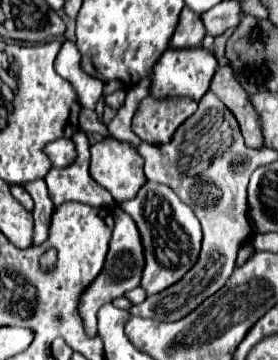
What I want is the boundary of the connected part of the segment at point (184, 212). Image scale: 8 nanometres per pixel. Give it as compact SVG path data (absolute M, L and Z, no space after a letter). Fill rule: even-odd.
M147 180L143 184L143 188L137 192L135 198L125 200L121 204L117 204L123 212L127 212L129 216L133 216L141 238L143 238L143 246L145 246L145 270L143 270L143 280L141 286L147 290L147 294L157 294L165 288L169 288L171 284L179 282L197 262L199 258L199 250L201 250L201 240L203 240L203 232L201 232L201 224L195 218L193 210L183 204L179 200L177 194L171 192L169 186L165 184L157 184Z

